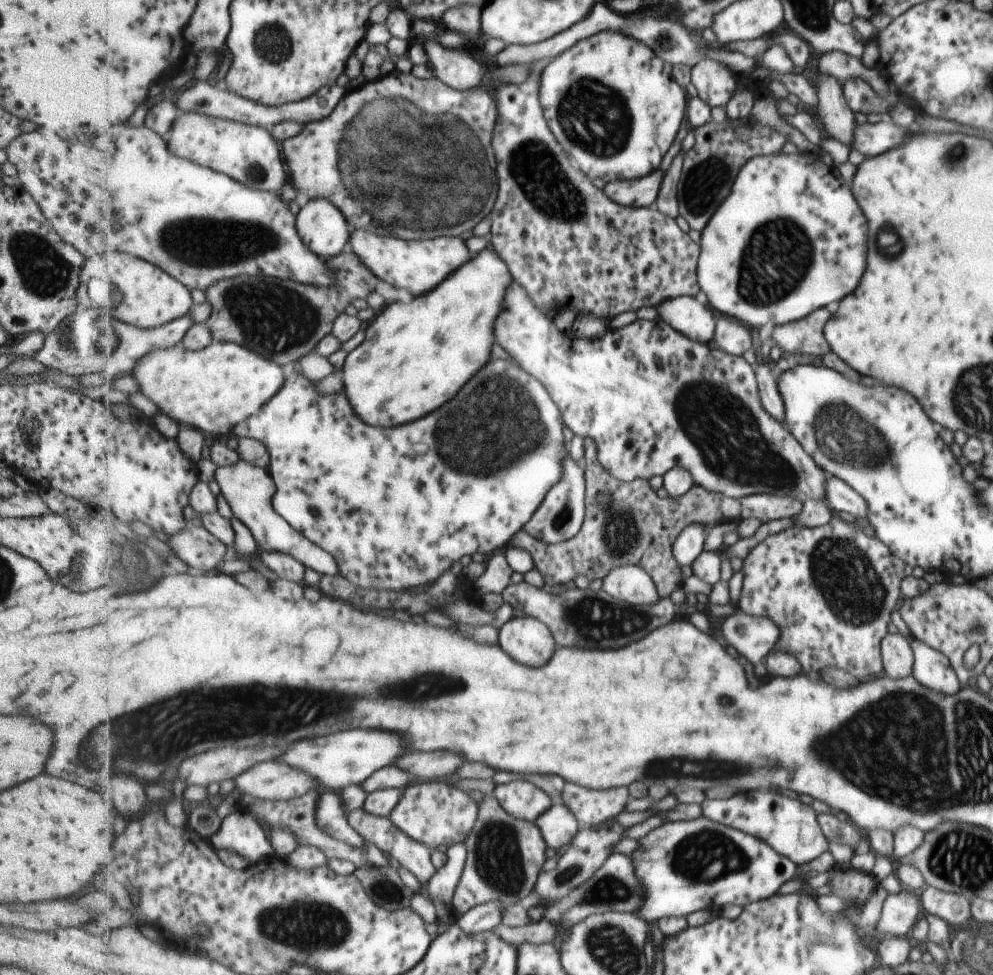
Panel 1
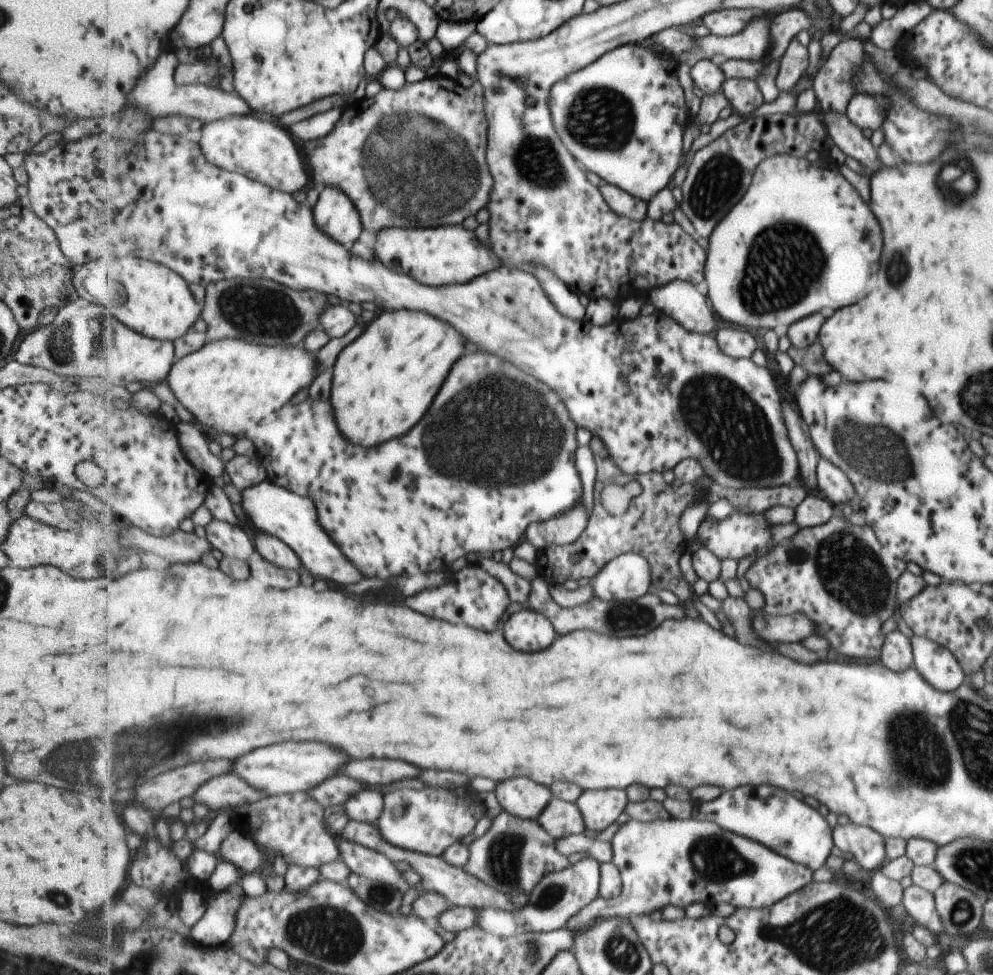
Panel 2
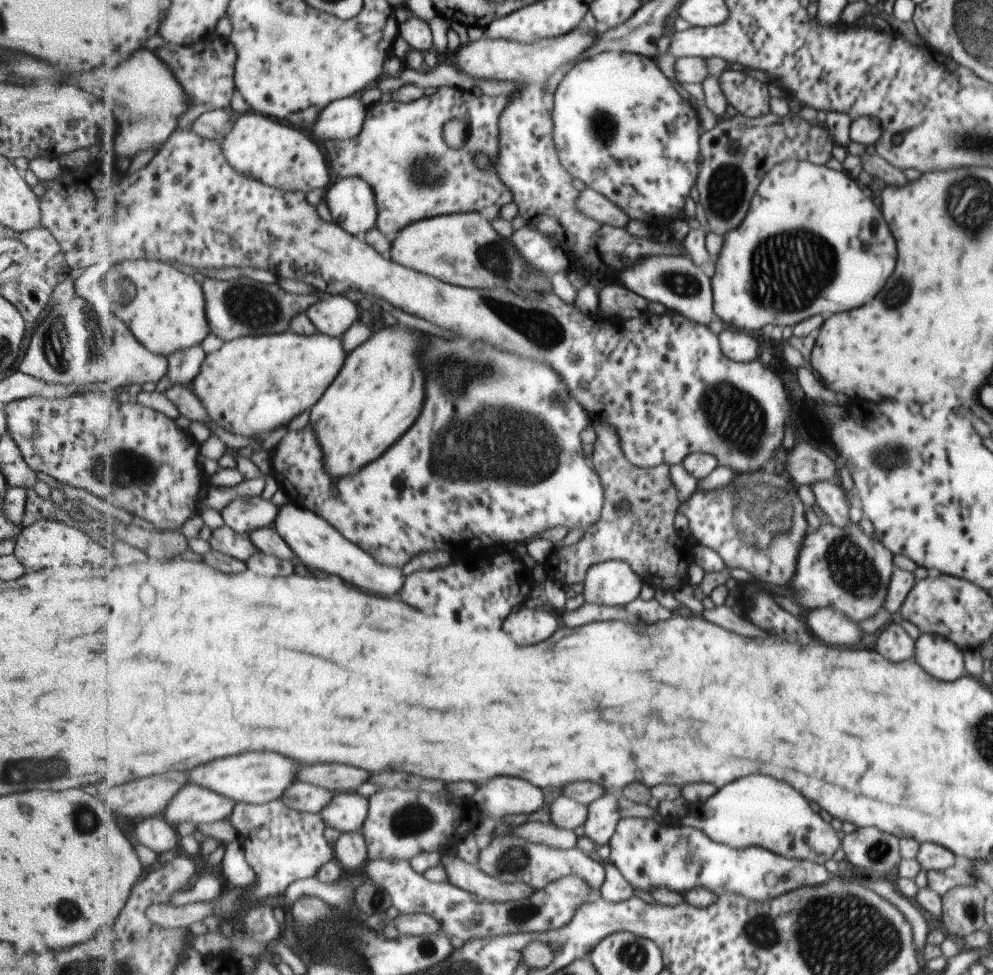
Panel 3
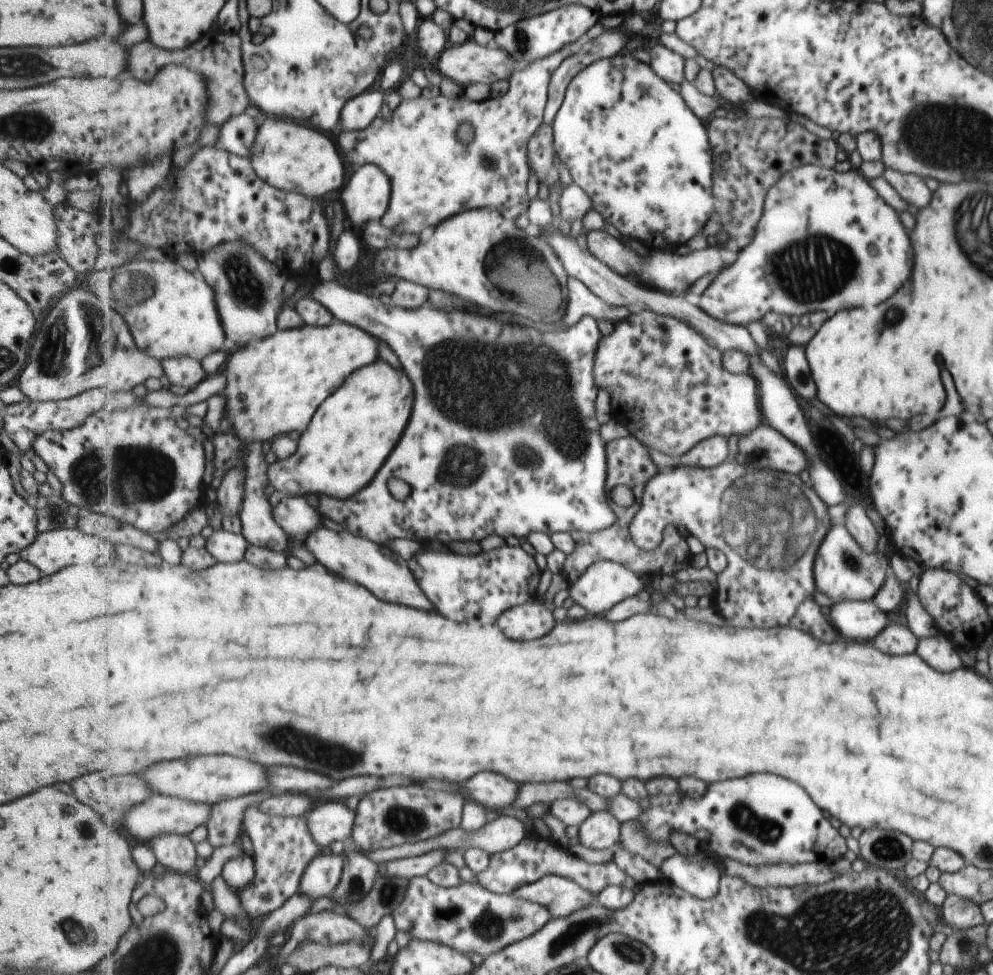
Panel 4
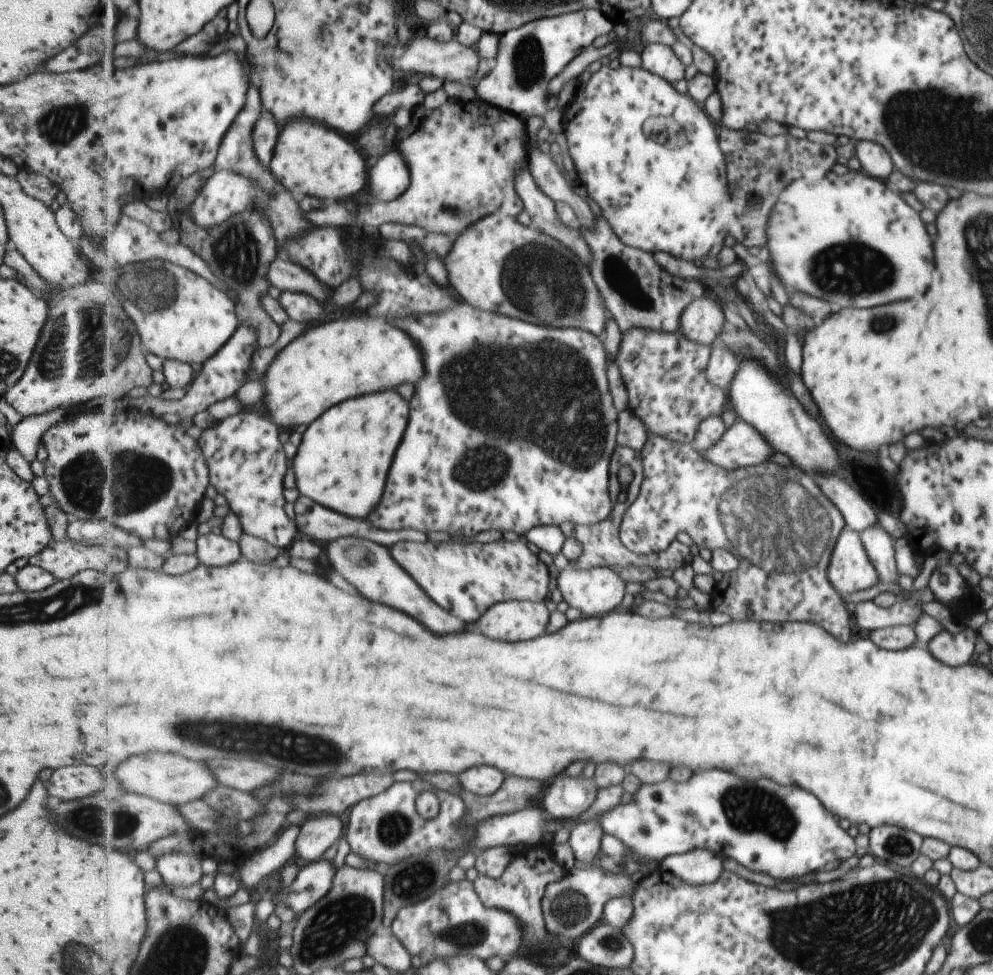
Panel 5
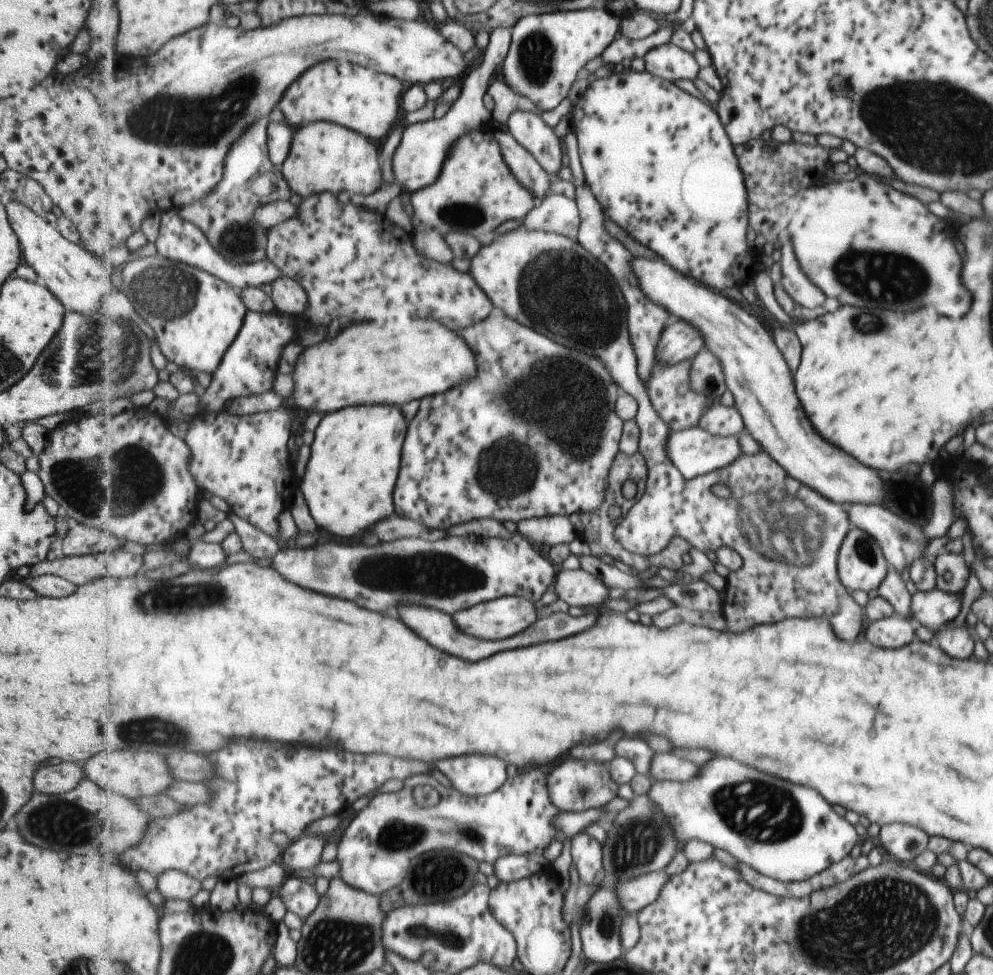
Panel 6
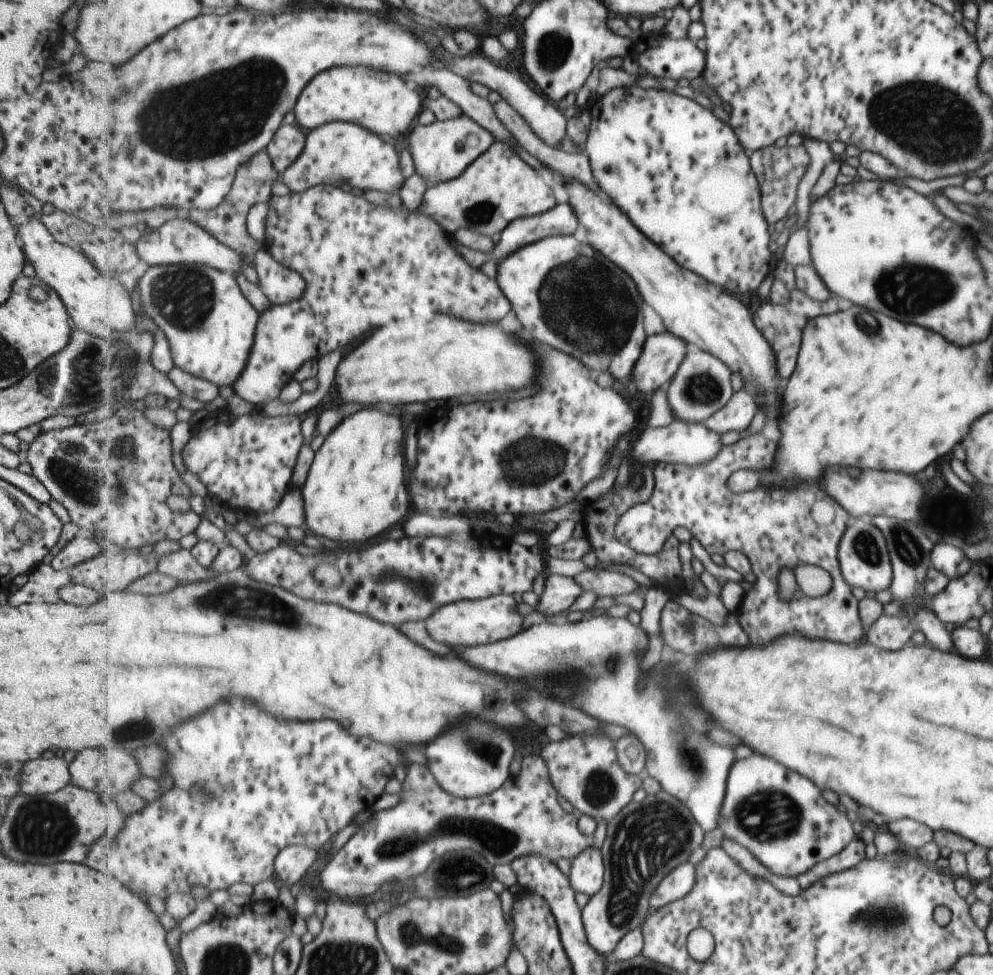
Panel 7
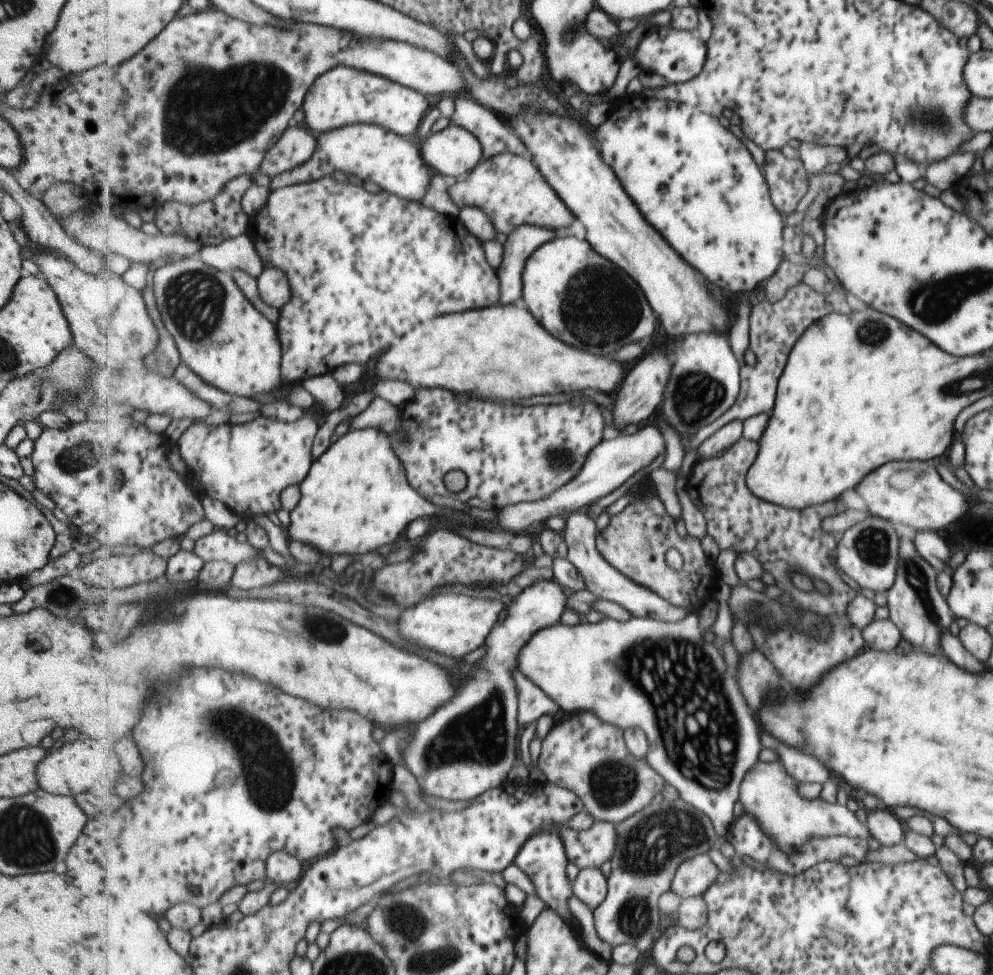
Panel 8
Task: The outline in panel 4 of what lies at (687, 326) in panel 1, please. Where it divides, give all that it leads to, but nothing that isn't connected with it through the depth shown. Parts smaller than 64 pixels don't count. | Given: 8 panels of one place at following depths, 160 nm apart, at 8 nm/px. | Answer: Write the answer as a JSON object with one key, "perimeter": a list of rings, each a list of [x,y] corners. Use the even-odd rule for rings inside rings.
{"perimeter":[[[591,231],[587,233],[585,238],[588,249],[593,257],[597,257],[602,263],[605,263],[609,268],[617,270],[619,274],[623,276],[641,276],[641,282],[665,292],[665,294],[673,294],[673,296],[686,296],[687,290],[697,282],[700,278],[703,278],[709,272],[721,272],[725,268],[723,260],[721,260],[721,254],[717,248],[709,246],[705,250],[694,250],[691,254],[677,254],[677,252],[663,252],[663,249],[651,250],[647,256],[641,256],[637,254],[635,249],[629,248],[627,244],[621,242],[619,246],[619,240],[609,234],[606,231]]]}

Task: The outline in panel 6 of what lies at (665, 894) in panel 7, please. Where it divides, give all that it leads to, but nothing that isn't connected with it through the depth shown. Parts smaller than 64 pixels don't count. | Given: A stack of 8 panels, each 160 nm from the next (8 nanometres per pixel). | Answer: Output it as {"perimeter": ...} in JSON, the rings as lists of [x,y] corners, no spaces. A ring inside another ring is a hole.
{"perimeter":[[[651,871],[629,880],[617,881],[614,888],[625,912],[639,913],[655,902],[671,877],[663,871]]]}

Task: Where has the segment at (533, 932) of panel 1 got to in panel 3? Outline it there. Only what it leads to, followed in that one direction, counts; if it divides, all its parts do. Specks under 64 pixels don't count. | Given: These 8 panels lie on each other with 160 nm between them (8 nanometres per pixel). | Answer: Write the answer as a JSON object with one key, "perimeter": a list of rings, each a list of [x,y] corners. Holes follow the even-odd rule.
{"perimeter":[[[652,817],[622,818],[614,836],[611,837],[609,846],[610,861],[618,866],[618,869],[635,890],[643,890],[649,894],[655,889],[669,889],[685,896],[692,889],[705,887],[719,897],[727,892],[737,896],[743,895],[754,901],[767,902],[799,887],[822,885],[825,881],[831,880],[831,876],[825,872],[823,865],[800,861],[799,859],[783,858],[783,855],[771,854],[765,848],[735,850],[728,844],[715,842],[701,829],[683,824],[680,826],[661,824],[661,821],[654,820]]]}

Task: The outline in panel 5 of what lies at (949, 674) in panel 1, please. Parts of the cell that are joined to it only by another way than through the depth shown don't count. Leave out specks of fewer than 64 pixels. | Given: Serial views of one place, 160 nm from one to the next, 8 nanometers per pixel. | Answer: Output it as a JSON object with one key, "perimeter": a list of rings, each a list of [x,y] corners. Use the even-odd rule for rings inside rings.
{"perimeter":[[[964,624],[957,634],[950,634],[947,631],[937,633],[931,640],[927,641],[927,650],[939,658],[945,666],[961,666],[969,662],[975,646],[976,631]]]}

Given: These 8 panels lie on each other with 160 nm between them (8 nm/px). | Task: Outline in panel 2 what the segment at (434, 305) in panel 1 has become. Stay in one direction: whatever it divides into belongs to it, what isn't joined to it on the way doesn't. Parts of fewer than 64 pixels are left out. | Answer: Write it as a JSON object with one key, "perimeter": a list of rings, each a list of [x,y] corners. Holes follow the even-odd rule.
{"perimeter":[[[395,310],[395,312],[385,312],[385,314],[381,314],[375,322],[371,322],[371,326],[364,330],[365,334],[363,336],[359,336],[355,339],[350,345],[347,345],[337,356],[336,362],[333,366],[333,381],[331,384],[331,390],[333,390],[333,394],[329,398],[331,398],[331,402],[333,404],[333,408],[335,408],[335,414],[337,414],[337,422],[339,422],[339,426],[341,426],[341,430],[343,430],[343,434],[351,440],[351,442],[355,442],[355,444],[359,444],[359,446],[377,446],[377,444],[381,444],[381,442],[387,442],[387,440],[391,440],[391,438],[399,438],[399,436],[403,436],[403,434],[407,434],[421,418],[423,418],[423,414],[427,412],[427,408],[433,404],[433,400],[435,400],[435,396],[439,394],[439,390],[441,390],[441,386],[445,384],[445,380],[449,378],[449,372],[453,370],[453,366],[455,366],[455,362],[459,362],[461,358],[463,358],[463,354],[465,354],[465,346],[467,346],[467,338],[459,332],[459,330],[455,330],[451,324],[447,324],[445,320],[441,320],[441,318],[435,318],[435,316],[431,316],[429,312],[413,312],[413,310]]]}

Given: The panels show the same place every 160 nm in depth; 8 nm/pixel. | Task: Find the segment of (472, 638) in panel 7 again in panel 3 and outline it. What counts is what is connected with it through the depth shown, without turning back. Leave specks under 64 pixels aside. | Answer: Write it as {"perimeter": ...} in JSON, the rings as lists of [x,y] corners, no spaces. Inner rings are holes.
{"perimeter":[[[517,608],[505,622],[505,632],[519,642],[519,646],[531,646],[545,642],[559,628],[559,616],[553,609]]]}

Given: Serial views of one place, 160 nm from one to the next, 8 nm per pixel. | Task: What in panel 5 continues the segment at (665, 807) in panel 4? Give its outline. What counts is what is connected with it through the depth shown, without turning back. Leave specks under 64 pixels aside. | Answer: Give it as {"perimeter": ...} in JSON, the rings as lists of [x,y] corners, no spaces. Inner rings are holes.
{"perimeter":[[[709,770],[709,772],[703,772],[703,774],[697,774],[693,776],[689,782],[685,784],[679,784],[679,782],[673,782],[673,780],[667,780],[663,784],[655,783],[652,785],[645,785],[639,789],[636,795],[633,796],[633,801],[626,805],[619,805],[617,809],[612,812],[605,813],[602,817],[595,819],[599,821],[606,833],[616,836],[619,840],[622,840],[629,849],[633,849],[634,852],[640,858],[648,858],[653,861],[661,862],[664,858],[671,855],[681,854],[693,849],[709,849],[715,854],[718,854],[721,858],[732,858],[737,863],[747,867],[748,869],[764,872],[771,878],[778,879],[794,879],[809,875],[823,868],[829,864],[838,864],[840,861],[847,860],[849,856],[853,856],[855,852],[855,844],[853,840],[849,838],[849,834],[845,834],[845,830],[841,830],[837,826],[837,822],[833,820],[833,816],[819,804],[819,800],[809,794],[807,790],[801,790],[797,786],[783,786],[783,784],[777,784],[777,782],[749,782],[747,778],[739,778],[731,772],[723,772],[723,770]]]}

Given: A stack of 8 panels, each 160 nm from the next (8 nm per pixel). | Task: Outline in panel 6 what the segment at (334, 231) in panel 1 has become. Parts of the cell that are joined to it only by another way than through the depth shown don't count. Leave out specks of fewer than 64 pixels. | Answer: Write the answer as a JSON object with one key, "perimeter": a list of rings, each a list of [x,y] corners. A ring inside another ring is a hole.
{"perimeter":[[[499,27],[490,31],[489,44],[484,48],[482,61],[477,68],[473,68],[465,82],[458,99],[453,102],[450,109],[440,118],[431,119],[405,126],[401,141],[392,156],[392,164],[387,166],[394,174],[397,184],[402,190],[411,193],[425,188],[427,184],[438,181],[439,172],[443,168],[443,160],[447,154],[454,152],[454,146],[461,137],[467,136],[471,131],[477,131],[488,120],[492,120],[492,112],[485,108],[483,96],[489,90],[493,74],[507,58],[512,43],[512,29]]]}

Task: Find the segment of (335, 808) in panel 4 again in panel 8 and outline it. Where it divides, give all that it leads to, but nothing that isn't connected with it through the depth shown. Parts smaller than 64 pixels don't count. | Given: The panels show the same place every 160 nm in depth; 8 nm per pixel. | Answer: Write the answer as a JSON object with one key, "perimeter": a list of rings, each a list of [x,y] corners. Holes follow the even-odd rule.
{"perimeter":[[[285,851],[273,853],[267,861],[267,882],[275,882],[279,886],[293,887],[303,874],[302,860]]]}

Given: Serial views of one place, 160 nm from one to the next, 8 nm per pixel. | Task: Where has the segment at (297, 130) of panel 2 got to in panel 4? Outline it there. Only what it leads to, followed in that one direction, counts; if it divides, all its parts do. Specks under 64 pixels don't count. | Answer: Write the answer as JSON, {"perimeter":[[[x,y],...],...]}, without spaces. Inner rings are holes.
{"perimeter":[[[376,88],[375,92],[371,90],[363,94],[363,98],[355,98],[355,102],[351,102],[347,110],[343,110],[343,130],[355,132],[367,128],[373,122],[373,118],[381,114],[385,96],[385,92]]]}

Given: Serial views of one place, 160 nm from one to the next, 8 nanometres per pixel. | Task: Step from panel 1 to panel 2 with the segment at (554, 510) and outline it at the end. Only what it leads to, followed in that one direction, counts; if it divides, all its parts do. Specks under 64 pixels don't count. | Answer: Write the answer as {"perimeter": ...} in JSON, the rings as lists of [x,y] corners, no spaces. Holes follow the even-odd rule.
{"perimeter":[[[584,500],[579,501],[574,509],[567,509],[558,517],[531,524],[526,530],[525,540],[536,546],[539,552],[547,547],[573,544],[589,524],[588,514]]]}

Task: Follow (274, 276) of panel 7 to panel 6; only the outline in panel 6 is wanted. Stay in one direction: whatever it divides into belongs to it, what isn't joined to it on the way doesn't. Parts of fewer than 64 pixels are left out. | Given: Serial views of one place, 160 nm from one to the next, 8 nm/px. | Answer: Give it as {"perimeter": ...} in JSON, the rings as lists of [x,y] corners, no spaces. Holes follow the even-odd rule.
{"perimeter":[[[287,276],[281,277],[272,284],[273,292],[271,294],[277,311],[284,314],[305,314],[308,294],[299,281]]]}

